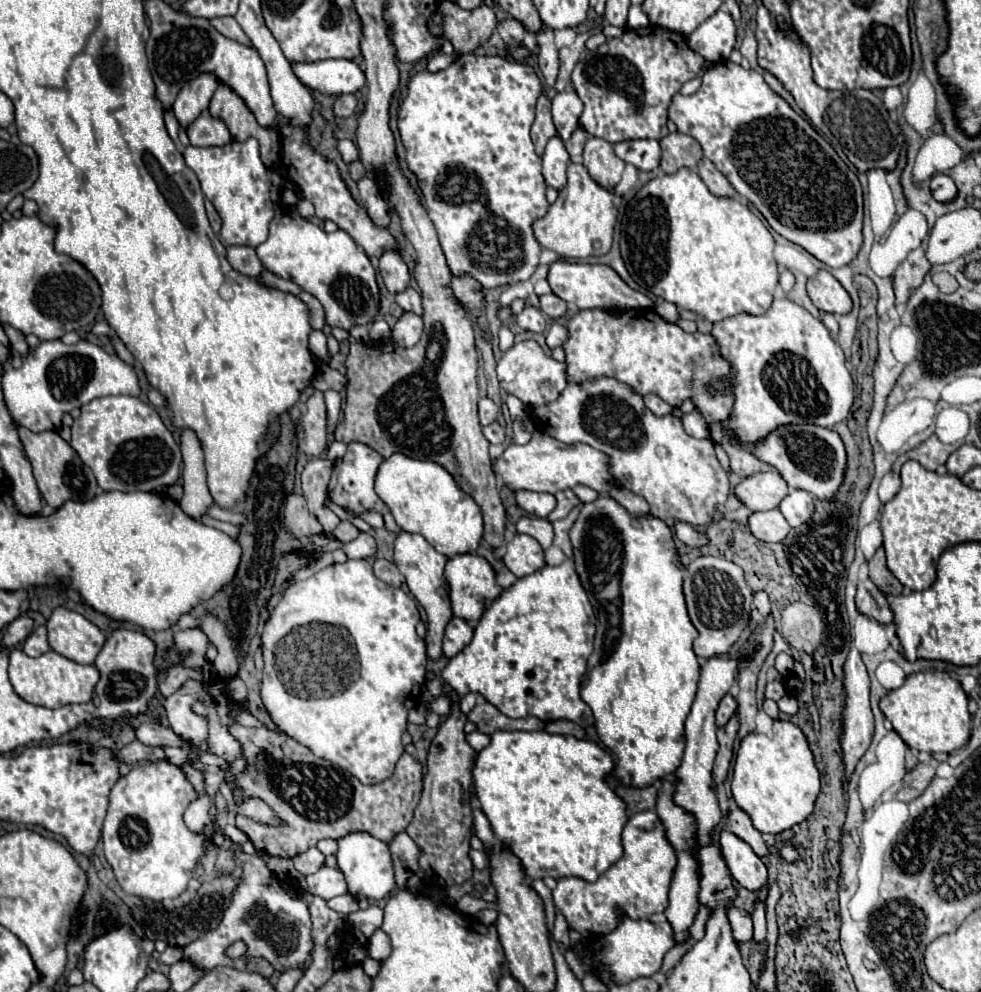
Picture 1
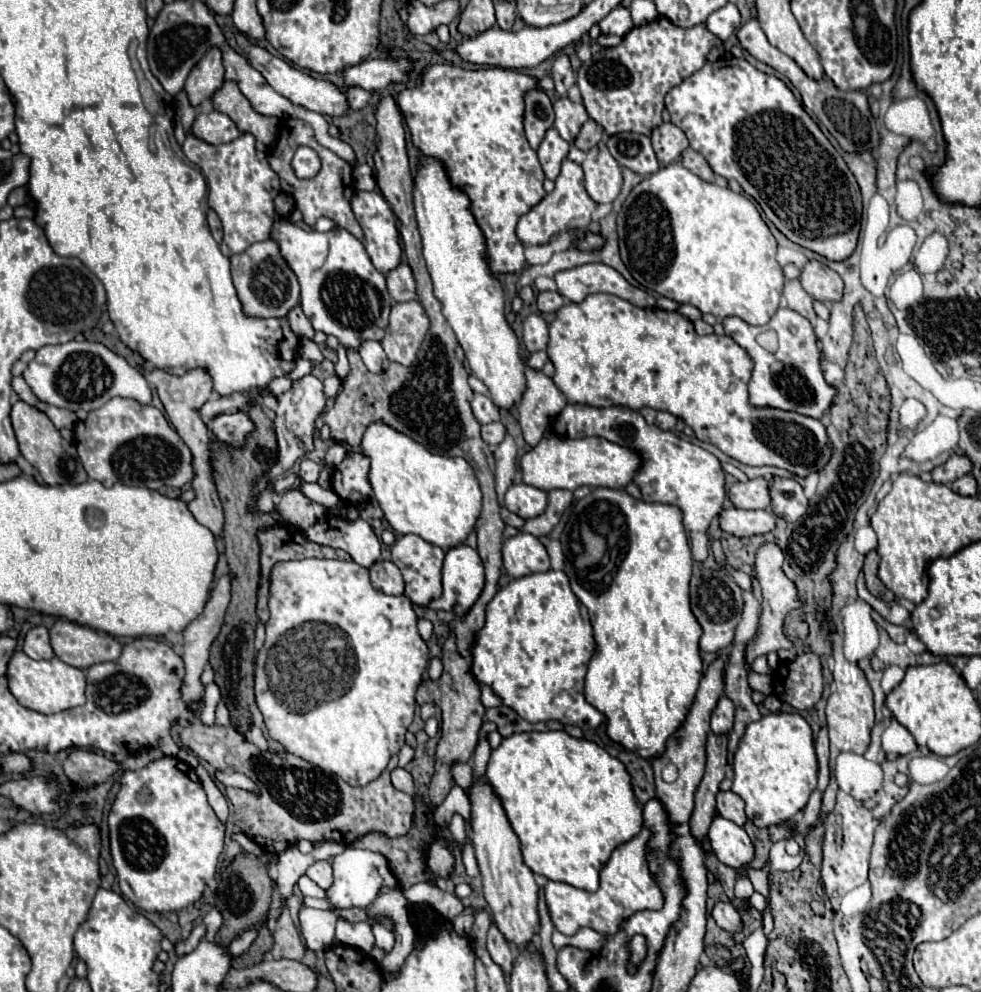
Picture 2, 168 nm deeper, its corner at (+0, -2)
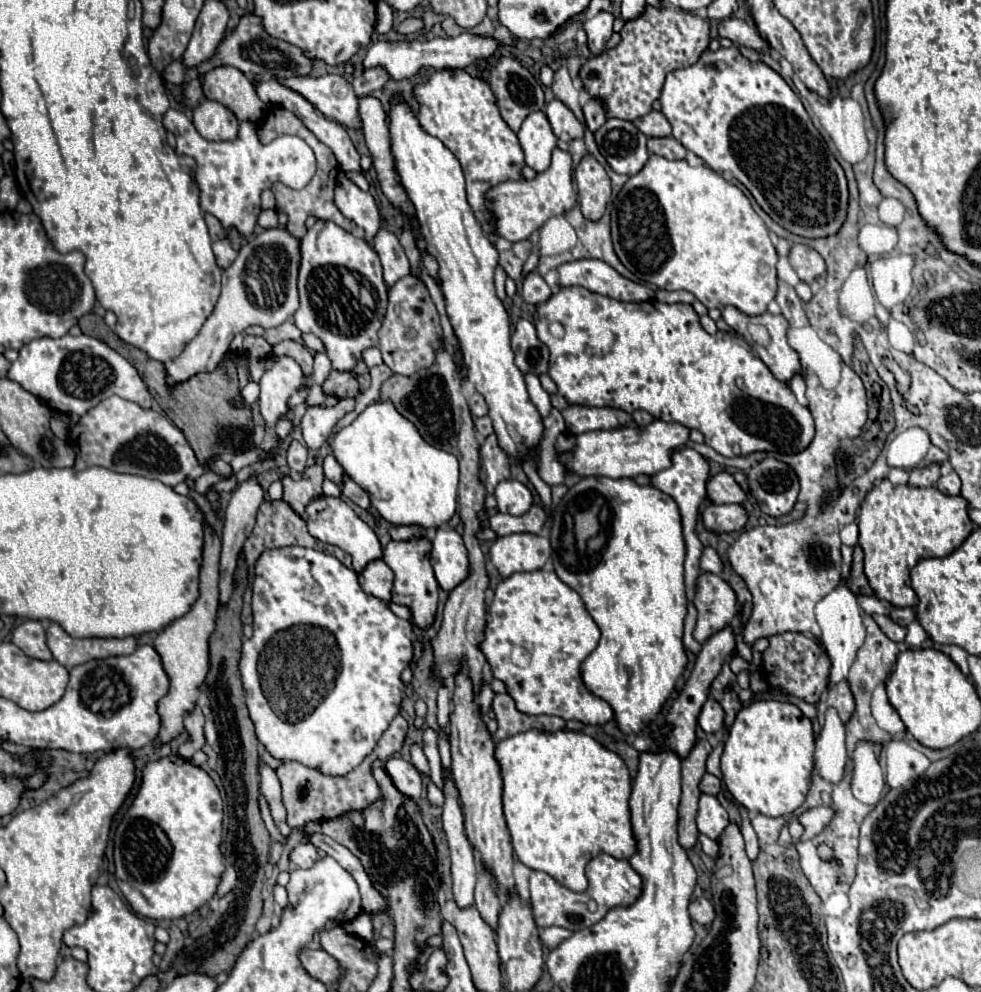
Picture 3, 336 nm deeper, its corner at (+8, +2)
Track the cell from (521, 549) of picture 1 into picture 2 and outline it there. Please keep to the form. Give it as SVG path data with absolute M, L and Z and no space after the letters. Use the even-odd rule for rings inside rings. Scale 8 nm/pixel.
M528 532L508 538L502 546L504 570L510 578L522 578L532 572L546 572L550 568L546 548Z

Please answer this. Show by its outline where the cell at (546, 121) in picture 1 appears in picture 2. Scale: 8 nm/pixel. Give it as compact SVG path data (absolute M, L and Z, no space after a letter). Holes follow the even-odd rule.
M536 88L524 96L526 112L524 112L524 130L530 146L536 150L546 134L554 126L554 112L552 102L544 90Z

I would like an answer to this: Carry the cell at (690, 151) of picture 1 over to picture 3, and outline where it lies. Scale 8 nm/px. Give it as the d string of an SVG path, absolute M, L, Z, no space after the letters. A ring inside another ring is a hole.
M652 110L650 114L646 114L642 118L636 118L634 126L640 132L644 132L646 136L670 136L672 134L670 122L666 120L666 116L660 110Z

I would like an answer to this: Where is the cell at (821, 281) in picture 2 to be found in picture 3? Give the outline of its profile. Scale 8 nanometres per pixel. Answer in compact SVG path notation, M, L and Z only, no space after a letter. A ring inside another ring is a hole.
M792 244L788 260L790 266L796 270L796 274L800 276L800 280L804 280L806 284L816 280L822 272L826 272L824 258L814 248L804 244Z

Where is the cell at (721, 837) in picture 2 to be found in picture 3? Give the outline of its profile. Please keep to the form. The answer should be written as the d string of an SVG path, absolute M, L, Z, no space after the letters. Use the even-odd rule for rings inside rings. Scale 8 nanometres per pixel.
M700 794L696 824L698 824L698 830L702 834L706 834L708 838L714 838L714 840L730 824L728 812L722 808L722 804L718 802L716 796L712 796L712 794Z

